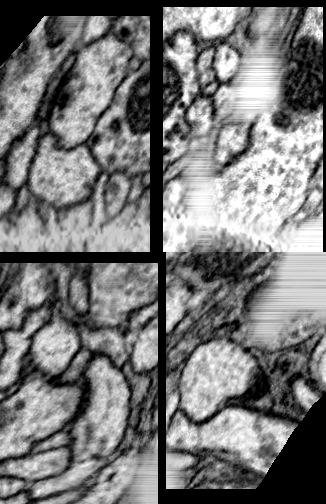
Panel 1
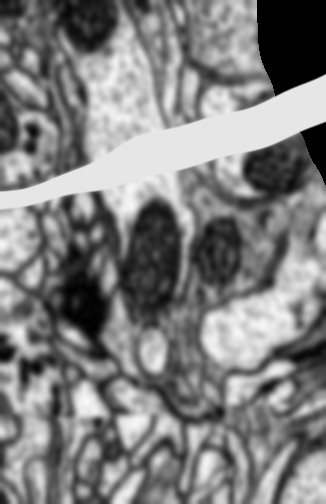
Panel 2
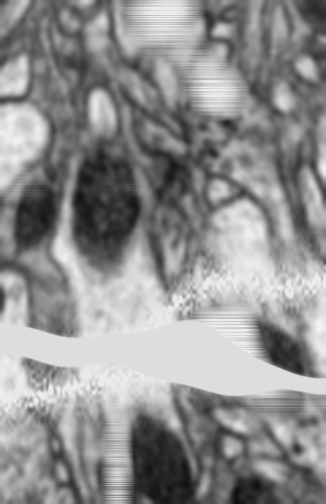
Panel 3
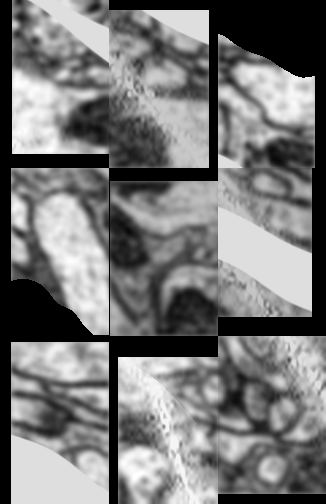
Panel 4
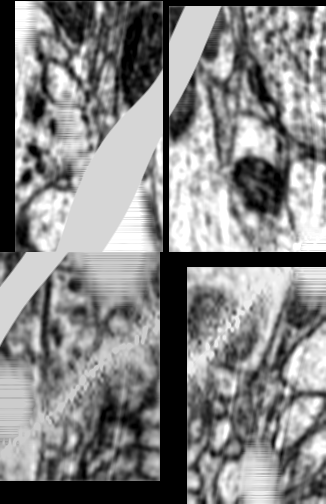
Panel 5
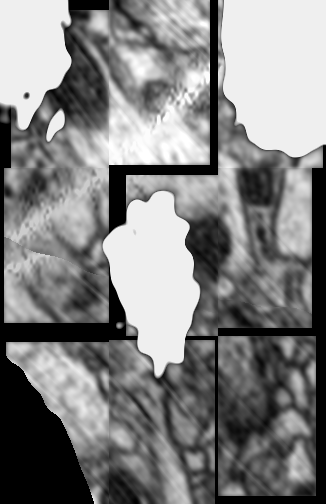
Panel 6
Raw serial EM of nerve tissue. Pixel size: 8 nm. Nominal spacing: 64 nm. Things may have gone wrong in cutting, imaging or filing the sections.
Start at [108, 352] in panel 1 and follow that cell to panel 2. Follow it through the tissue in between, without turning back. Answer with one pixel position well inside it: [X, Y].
[100, 370]

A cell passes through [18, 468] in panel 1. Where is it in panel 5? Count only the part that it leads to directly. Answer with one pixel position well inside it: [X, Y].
[236, 479]

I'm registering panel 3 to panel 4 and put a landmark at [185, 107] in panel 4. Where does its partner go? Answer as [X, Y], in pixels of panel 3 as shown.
[155, 284]

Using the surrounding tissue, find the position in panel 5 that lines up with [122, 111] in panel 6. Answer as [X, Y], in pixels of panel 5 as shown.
[205, 164]

